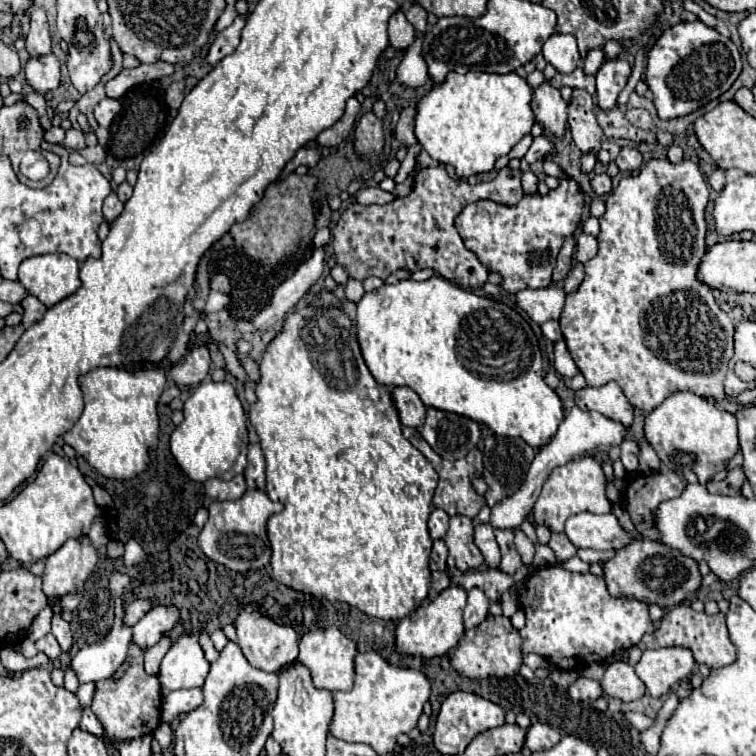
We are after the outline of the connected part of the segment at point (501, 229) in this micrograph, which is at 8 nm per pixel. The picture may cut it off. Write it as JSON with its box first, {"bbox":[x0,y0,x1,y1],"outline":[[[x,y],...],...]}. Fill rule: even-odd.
{"bbox":[456,177,584,293],"outline":[[[562,177],[558,189],[548,195],[524,195],[516,207],[504,207],[494,201],[478,201],[466,205],[456,221],[456,229],[464,245],[478,255],[478,259],[502,275],[502,287],[510,293],[520,289],[538,289],[552,283],[552,269],[562,241],[576,231],[584,207],[584,199],[574,179]]]}

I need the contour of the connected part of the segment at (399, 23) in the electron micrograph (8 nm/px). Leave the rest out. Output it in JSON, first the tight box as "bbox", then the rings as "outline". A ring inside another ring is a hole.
{"bbox":[388,11,414,51],"outline":[[[396,11],[392,17],[390,17],[390,23],[388,23],[388,37],[390,37],[390,45],[394,49],[400,49],[400,51],[406,51],[412,43],[414,43],[414,27],[406,21],[404,13],[402,11]]]}

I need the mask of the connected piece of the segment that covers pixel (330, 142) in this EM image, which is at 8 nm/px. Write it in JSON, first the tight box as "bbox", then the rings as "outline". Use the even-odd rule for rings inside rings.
{"bbox":[316,99,360,147],"outline":[[[350,99],[350,101],[346,103],[346,111],[344,111],[344,115],[340,117],[340,121],[334,123],[332,127],[324,129],[324,131],[316,137],[316,143],[318,143],[320,147],[334,147],[334,145],[338,145],[340,141],[344,141],[344,139],[350,135],[352,127],[354,127],[354,121],[356,121],[358,111],[360,111],[360,103],[358,103],[356,99]]]}

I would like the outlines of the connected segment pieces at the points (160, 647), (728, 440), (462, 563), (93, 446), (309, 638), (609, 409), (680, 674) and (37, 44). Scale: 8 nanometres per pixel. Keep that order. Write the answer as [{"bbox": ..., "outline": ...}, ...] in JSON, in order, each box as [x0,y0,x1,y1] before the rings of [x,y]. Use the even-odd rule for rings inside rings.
[{"bbox":[144,637,170,675],"outline":[[[164,637],[144,653],[144,669],[146,669],[148,675],[158,675],[160,673],[160,661],[164,659],[168,647],[170,647],[170,641]]]},{"bbox":[644,391,740,485],"outline":[[[674,391],[662,401],[662,405],[650,411],[644,419],[644,437],[668,469],[678,475],[692,469],[702,485],[726,469],[728,461],[740,447],[736,417],[716,409],[710,401],[690,391]]]},{"bbox":[444,515,484,573],"outline":[[[454,515],[450,517],[450,527],[444,537],[448,547],[448,559],[450,565],[454,565],[458,571],[466,573],[484,563],[484,557],[480,549],[474,545],[474,523],[466,515]]]},{"bbox":[64,367,166,479],"outline":[[[98,367],[80,377],[82,393],[84,393],[84,411],[80,419],[74,423],[70,431],[64,433],[64,441],[84,457],[98,473],[110,479],[130,479],[140,475],[148,461],[150,449],[158,443],[158,399],[166,385],[166,373],[162,367],[142,367],[136,371],[128,371],[124,367]]]},{"bbox":[298,627,356,691],"outline":[[[338,627],[328,629],[316,629],[308,631],[300,639],[300,655],[298,661],[304,663],[310,673],[316,689],[328,689],[328,691],[350,691],[354,685],[354,657],[356,657],[356,645],[350,641]]]},{"bbox":[576,381,634,427],"outline":[[[614,381],[602,387],[584,387],[576,391],[576,405],[586,411],[598,411],[604,417],[618,421],[626,427],[632,425],[634,407],[626,401],[622,389]]]},{"bbox":[636,647,694,697],"outline":[[[666,647],[644,651],[636,663],[636,673],[646,685],[652,697],[660,697],[672,689],[680,679],[688,677],[694,667],[694,657],[690,649]]]},{"bbox":[26,5,52,57],"outline":[[[32,5],[30,7],[30,29],[26,35],[26,51],[30,57],[40,57],[52,51],[50,47],[50,33],[48,33],[48,21],[46,21],[46,13],[42,7]]]}]

